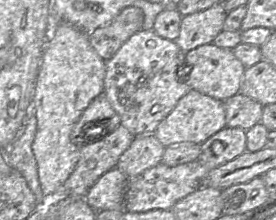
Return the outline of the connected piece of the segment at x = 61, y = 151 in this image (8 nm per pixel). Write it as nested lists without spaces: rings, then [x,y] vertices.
[[[59,22],[53,38],[47,42],[43,51],[33,97],[37,132],[32,143],[32,151],[37,162],[40,186],[46,197],[52,197],[76,167],[79,160],[79,147],[71,141],[71,132],[91,101],[104,93],[105,75],[106,61],[94,50],[89,42],[88,35],[67,22]]]

